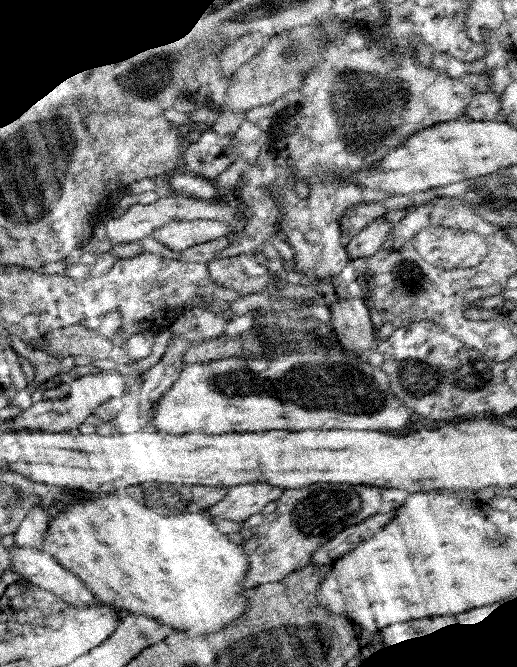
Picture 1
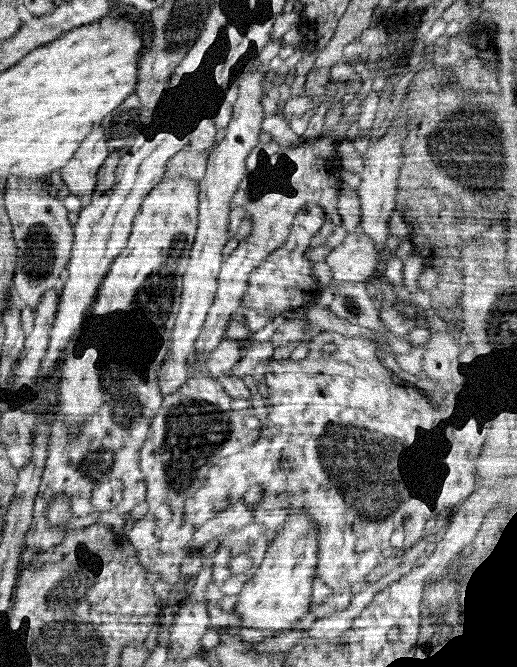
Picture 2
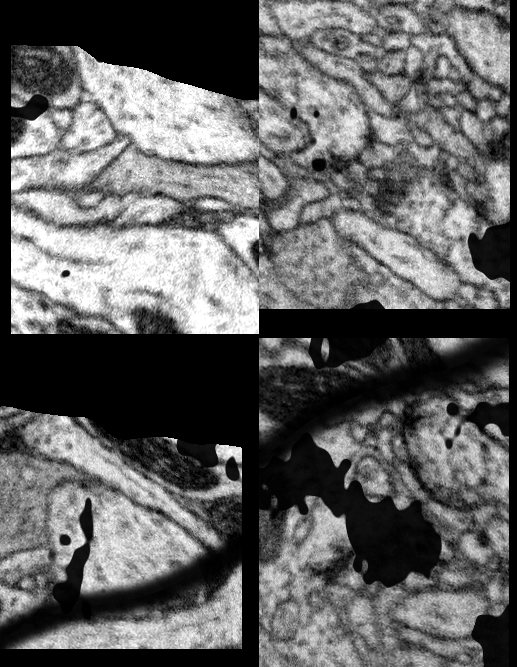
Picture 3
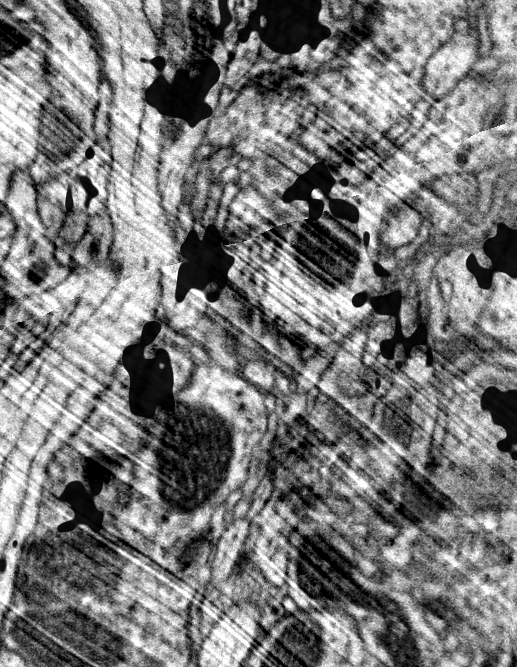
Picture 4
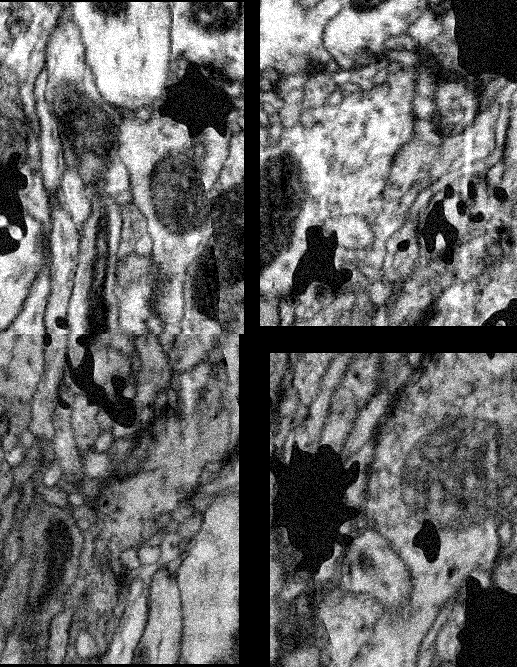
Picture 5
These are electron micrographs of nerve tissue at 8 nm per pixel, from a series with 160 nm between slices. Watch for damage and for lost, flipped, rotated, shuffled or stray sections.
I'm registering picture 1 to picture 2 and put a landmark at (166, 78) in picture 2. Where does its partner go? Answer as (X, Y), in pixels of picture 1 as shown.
(104, 486)

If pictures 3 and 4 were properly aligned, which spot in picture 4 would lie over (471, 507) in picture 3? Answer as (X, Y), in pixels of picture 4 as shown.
(359, 277)

